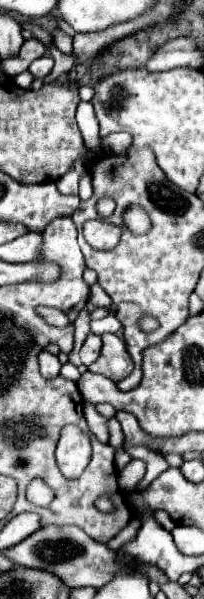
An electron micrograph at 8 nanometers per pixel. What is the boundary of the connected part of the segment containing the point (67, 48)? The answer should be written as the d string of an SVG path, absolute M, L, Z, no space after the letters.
M56 28L53 33L53 45L56 46L61 52L65 54L72 54L73 52L73 40L72 37L64 34L59 28Z

